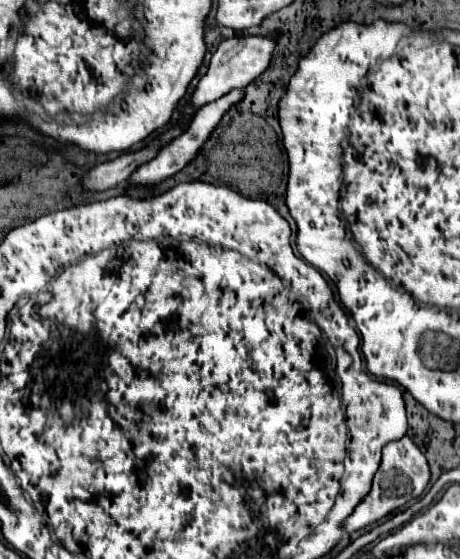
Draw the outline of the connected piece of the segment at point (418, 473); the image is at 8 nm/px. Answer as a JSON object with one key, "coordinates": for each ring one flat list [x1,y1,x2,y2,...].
{"coordinates":[[401,437,397,441,387,443,383,447,379,471,375,473,375,477,371,481,371,491,361,499,361,503,355,507,355,511,343,521,343,529,347,533,353,533,357,529,363,529,363,527,383,519,385,515,415,501,425,491,427,483,429,483,429,465,427,465,427,459,421,453,421,449,409,437]]}

